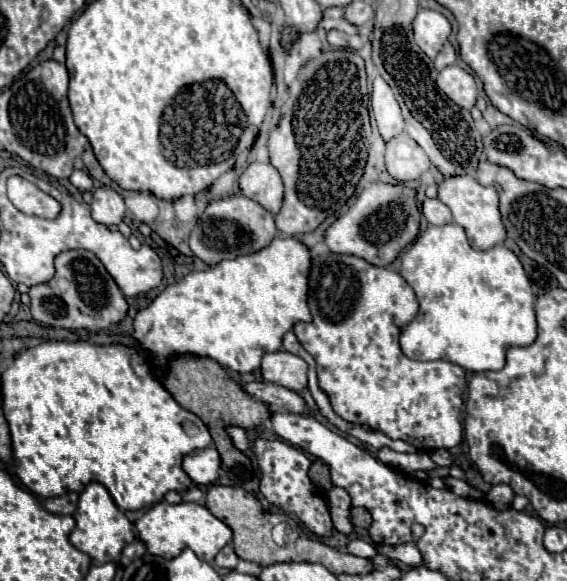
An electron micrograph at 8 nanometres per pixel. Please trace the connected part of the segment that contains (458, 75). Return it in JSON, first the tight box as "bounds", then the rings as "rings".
{"bounds":[437,66,477,110],"rings":[[[447,66],[439,72],[437,86],[461,108],[471,110],[477,102],[477,82],[475,78],[459,66]]]}

